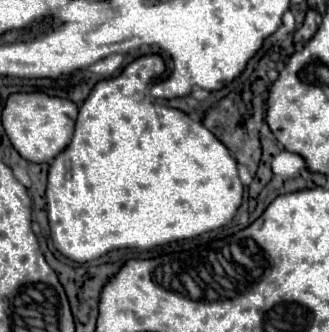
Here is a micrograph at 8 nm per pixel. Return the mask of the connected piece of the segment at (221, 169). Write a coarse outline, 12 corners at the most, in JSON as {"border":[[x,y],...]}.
{"border":[[100,80],[48,172],[54,248],[90,262],[226,226],[228,148]]}

